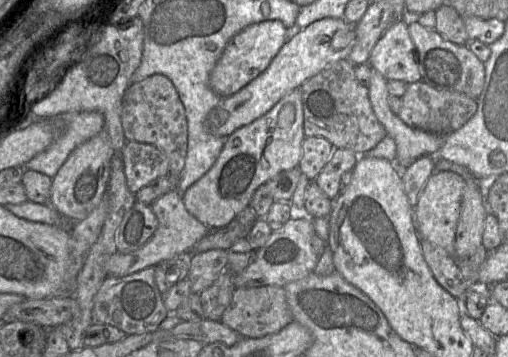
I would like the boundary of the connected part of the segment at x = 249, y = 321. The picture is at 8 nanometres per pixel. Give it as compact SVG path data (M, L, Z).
M261 286L235 288L232 299L220 321L244 338L262 338L275 334L293 321L284 287Z

